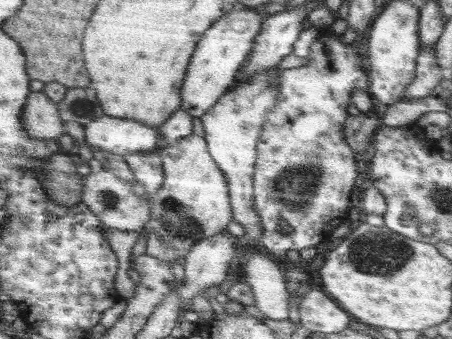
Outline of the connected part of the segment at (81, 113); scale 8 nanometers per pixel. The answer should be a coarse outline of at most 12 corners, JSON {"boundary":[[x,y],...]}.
{"boundary":[[92,86],[69,89],[57,105],[63,122],[105,115]]}

